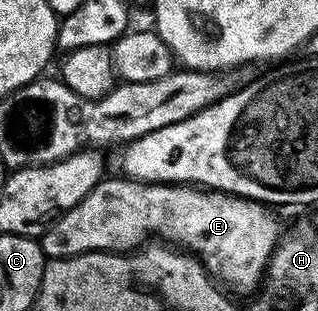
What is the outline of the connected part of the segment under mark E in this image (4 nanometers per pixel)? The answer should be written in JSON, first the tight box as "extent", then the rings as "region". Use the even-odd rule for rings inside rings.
{"extent":[38,178,282,293],"region":[[[119,178],[101,179],[94,185],[94,189],[90,189],[90,193],[86,193],[86,197],[82,197],[78,205],[47,224],[38,242],[49,260],[71,259],[74,255],[87,255],[90,251],[131,253],[143,248],[150,237],[155,237],[165,244],[175,245],[195,255],[213,280],[219,281],[225,288],[233,287],[236,291],[252,293],[261,286],[270,257],[282,238],[280,223],[268,212],[271,210],[265,204],[241,199],[239,195],[229,195],[223,191],[201,189],[195,185],[140,183],[137,179]]]}

